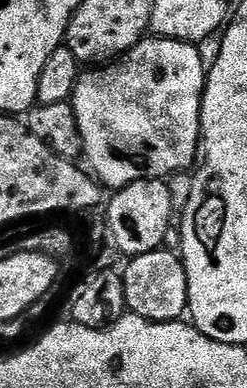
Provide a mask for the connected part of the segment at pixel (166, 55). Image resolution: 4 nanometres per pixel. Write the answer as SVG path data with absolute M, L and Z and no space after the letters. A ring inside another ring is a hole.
M147 37L121 56L120 61L87 70L87 75L79 74L72 102L80 125L84 159L90 162L89 170L99 184L117 189L141 179L166 179L189 172L195 166L200 155L202 94L208 74L207 60L205 63L198 51L201 50L193 43Z

